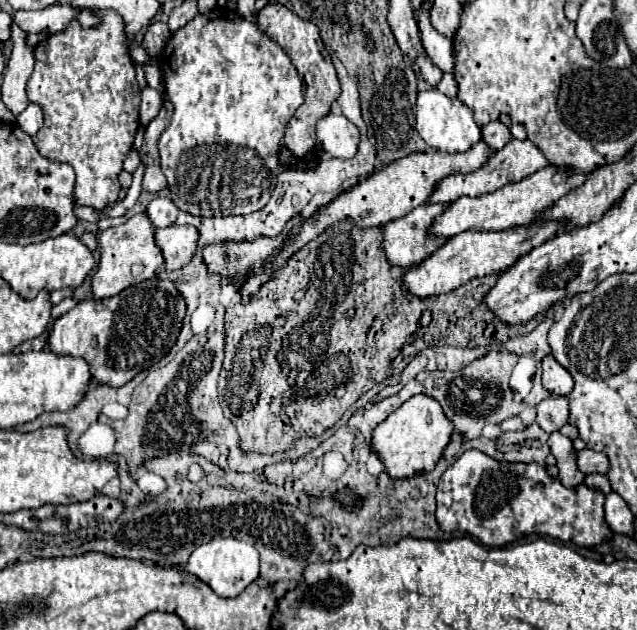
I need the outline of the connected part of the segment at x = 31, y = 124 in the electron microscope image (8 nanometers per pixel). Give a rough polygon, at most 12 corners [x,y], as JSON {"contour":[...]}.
{"contour":[[37,103],[17,117],[25,133],[35,135],[43,127],[43,107]]}

